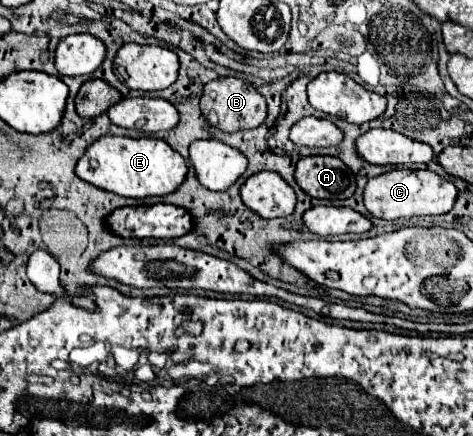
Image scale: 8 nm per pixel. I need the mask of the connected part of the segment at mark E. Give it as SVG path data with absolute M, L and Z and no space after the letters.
M118 135L98 137L86 147L84 155L76 161L74 167L74 173L82 181L122 197L150 197L172 193L182 183L182 177L186 177L186 171L186 161L166 141L154 137L132 139Z

